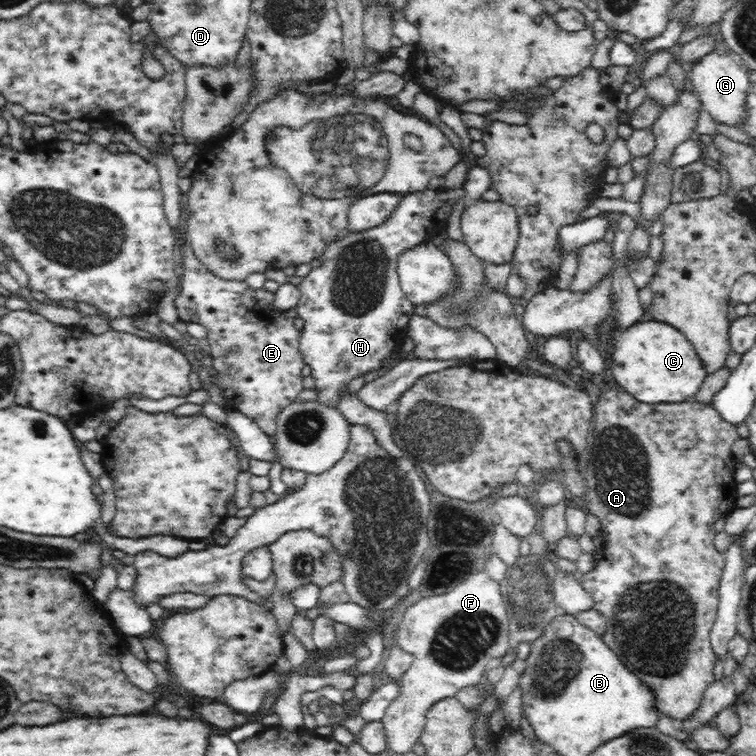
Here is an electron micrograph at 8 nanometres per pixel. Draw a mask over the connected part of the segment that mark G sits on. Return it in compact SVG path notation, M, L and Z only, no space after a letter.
M715 51L697 60L690 72L689 85L698 94L701 108L712 115L716 124L736 127L745 123L749 76L736 66L728 53L724 55Z

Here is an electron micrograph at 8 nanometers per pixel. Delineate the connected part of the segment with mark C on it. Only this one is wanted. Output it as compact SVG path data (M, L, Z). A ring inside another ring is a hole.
M649 317L630 324L615 337L610 366L615 382L636 400L646 404L684 403L699 391L707 376L703 361L683 332Z

